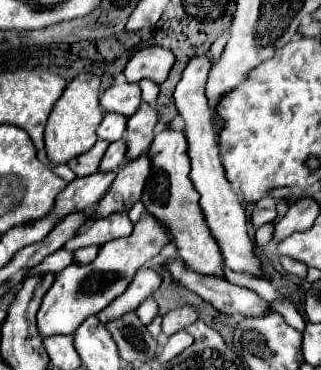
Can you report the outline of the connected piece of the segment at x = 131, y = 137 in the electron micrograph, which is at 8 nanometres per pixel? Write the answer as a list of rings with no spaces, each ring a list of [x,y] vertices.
[[[141,103],[137,113],[129,117],[125,139],[129,143],[129,155],[127,159],[135,159],[137,155],[145,153],[149,149],[149,143],[153,141],[153,129],[159,121],[157,111],[149,103]]]

